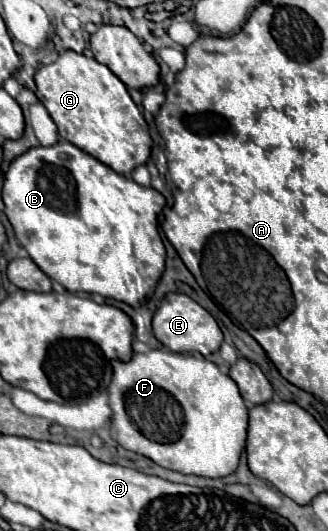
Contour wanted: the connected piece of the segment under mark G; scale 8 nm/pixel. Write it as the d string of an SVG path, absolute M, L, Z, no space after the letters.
M63 51L57 61L49 65L41 65L35 73L37 83L37 97L49 111L51 119L55 121L59 129L59 137L65 141L71 141L85 153L91 153L95 159L103 161L107 167L115 169L117 173L131 175L131 171L137 165L147 163L151 155L151 137L149 128L140 108L134 103L127 87L101 63L97 63L93 57L85 57L75 51Z

